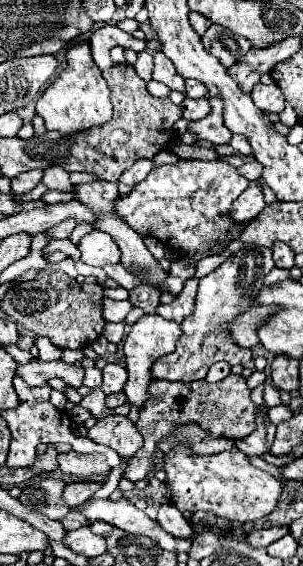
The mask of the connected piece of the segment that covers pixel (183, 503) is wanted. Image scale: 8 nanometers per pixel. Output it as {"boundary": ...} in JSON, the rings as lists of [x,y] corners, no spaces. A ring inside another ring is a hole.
{"boundary":[[[185,447],[173,449],[165,455],[167,461],[167,485],[171,487],[171,503],[179,511],[213,511],[217,517],[227,521],[257,521],[269,515],[281,495],[283,483],[273,475],[253,467],[249,457],[239,449],[215,453],[215,455],[193,455]],[[233,469],[245,469],[245,477]]]}

